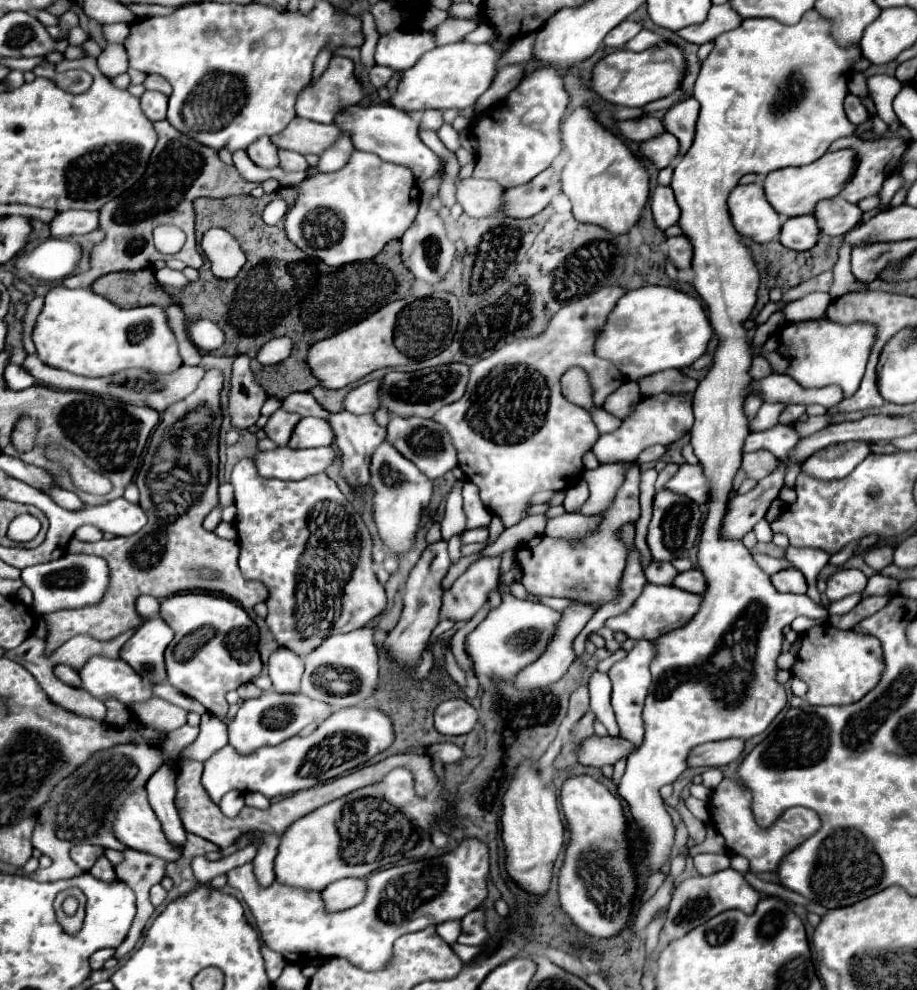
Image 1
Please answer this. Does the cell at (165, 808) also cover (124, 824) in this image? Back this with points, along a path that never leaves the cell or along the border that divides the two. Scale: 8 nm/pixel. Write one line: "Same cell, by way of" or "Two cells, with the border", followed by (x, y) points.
Two cells, with the border (145, 787), (149, 805), (158, 815), (157, 819), (161, 822), (167, 841), (182, 850)

